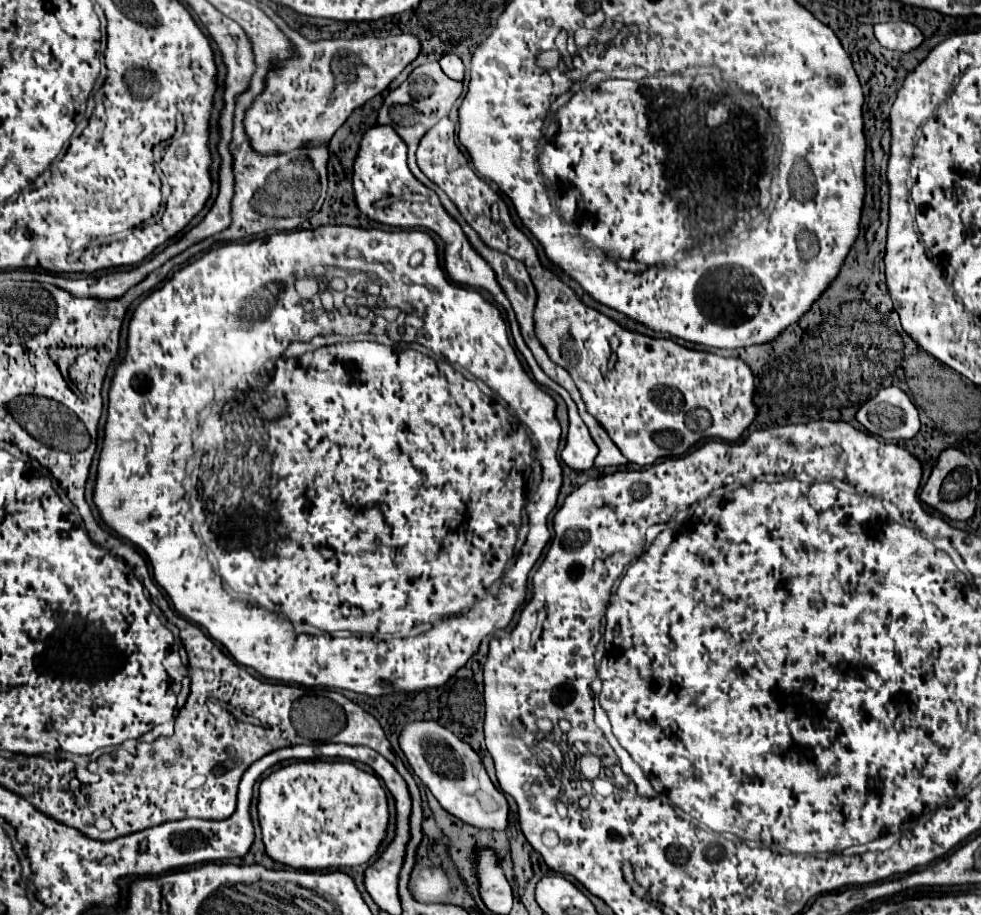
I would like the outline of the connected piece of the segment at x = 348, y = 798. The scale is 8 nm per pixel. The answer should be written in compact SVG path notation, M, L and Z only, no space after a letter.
M299 761L273 771L259 787L257 809L267 855L293 869L355 867L367 863L377 853L389 821L387 795L379 779L347 761Z

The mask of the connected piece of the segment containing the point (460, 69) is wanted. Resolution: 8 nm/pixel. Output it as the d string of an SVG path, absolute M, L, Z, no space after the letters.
M451 53L443 55L443 57L439 59L439 65L441 65L443 73L445 73L445 75L449 75L451 79L463 81L463 73L465 73L465 67L463 67L463 63L461 63L461 59L459 59L457 55L451 55Z

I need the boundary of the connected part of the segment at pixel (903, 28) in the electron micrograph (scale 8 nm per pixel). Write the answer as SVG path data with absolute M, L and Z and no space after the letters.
M889 21L875 25L875 37L883 47L903 53L919 47L923 41L923 33L907 21Z

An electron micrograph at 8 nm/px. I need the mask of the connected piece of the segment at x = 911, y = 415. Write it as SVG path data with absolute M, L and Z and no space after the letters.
M885 387L875 397L867 399L857 409L855 419L871 435L887 441L911 439L921 427L917 407L899 387Z

